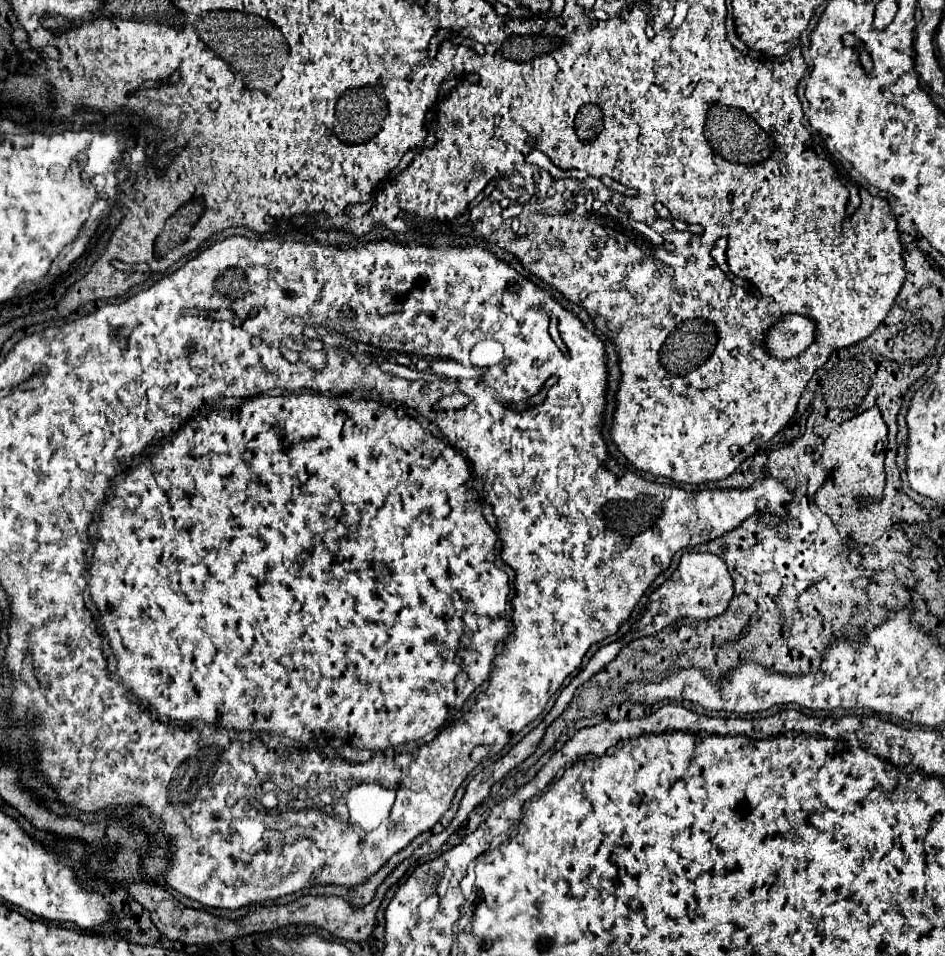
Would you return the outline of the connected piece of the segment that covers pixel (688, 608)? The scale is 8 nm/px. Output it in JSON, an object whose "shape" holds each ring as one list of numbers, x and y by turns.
{"shape":[[697,551,683,553,681,563,675,569,675,573,649,597,651,601,655,601,655,599,661,601,659,611,651,623,653,625,651,631,659,633,661,629,671,625,679,617,709,621,727,611,731,597,733,597,733,579,721,557,717,557,713,553,697,553]]}

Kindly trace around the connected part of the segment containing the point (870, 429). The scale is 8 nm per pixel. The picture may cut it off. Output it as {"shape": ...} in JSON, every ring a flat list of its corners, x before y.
{"shape":[[871,407,861,415,845,421,833,431,823,443,823,463,829,475,837,475,843,479,845,494,853,497,873,497,877,499,883,495,885,487,885,439,887,439,887,425,879,407]]}

